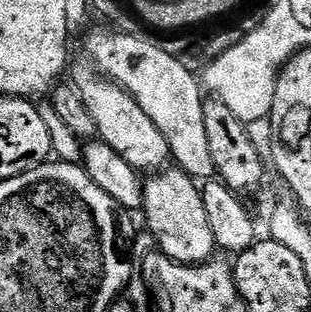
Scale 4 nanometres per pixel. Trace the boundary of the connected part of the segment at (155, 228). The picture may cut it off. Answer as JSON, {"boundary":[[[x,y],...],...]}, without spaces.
{"boundary":[[[163,169],[148,179],[151,180],[142,184],[141,215],[147,218],[148,229],[159,242],[156,243],[158,250],[178,263],[206,263],[216,254],[217,248],[213,232],[209,230],[209,217],[205,217],[200,184],[178,169]]]}

